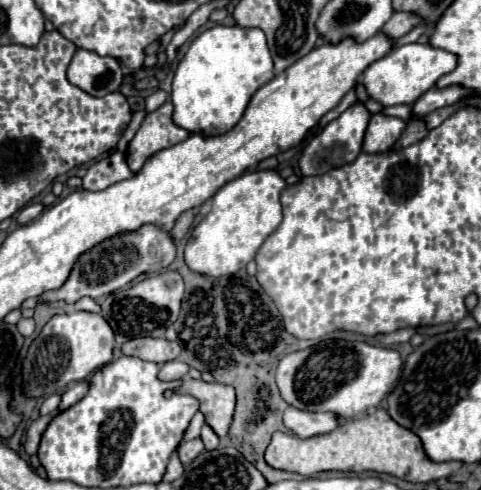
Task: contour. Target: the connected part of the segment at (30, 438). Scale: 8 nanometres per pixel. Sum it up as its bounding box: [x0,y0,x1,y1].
[26,411,60,455]

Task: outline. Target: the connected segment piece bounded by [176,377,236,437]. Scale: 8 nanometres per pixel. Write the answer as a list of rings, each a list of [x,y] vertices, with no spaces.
[[[182,379],[176,393],[192,395],[200,401],[200,411],[206,417],[206,423],[216,431],[218,437],[226,437],[232,425],[236,395],[234,388],[222,383],[206,383],[202,379]]]

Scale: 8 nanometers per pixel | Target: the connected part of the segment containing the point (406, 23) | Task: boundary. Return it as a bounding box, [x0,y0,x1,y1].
[380,13,420,39]

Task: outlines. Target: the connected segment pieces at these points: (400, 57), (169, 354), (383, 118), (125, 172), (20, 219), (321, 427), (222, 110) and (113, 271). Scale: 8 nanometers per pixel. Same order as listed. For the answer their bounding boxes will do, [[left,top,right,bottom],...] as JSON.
[[362,43,458,107],[122,337,180,363],[364,113,406,153],[82,151,132,191],[16,203,43,225],[282,407,338,437],[170,25,274,135],[40,225,176,303]]

